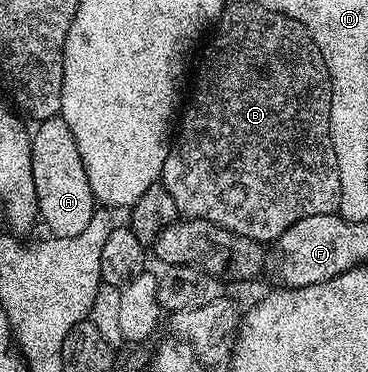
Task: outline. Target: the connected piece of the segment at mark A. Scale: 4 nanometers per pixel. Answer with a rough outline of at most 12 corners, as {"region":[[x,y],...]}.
{"region":[[61,117],[31,136],[39,219],[57,238],[95,217],[77,141]]}

